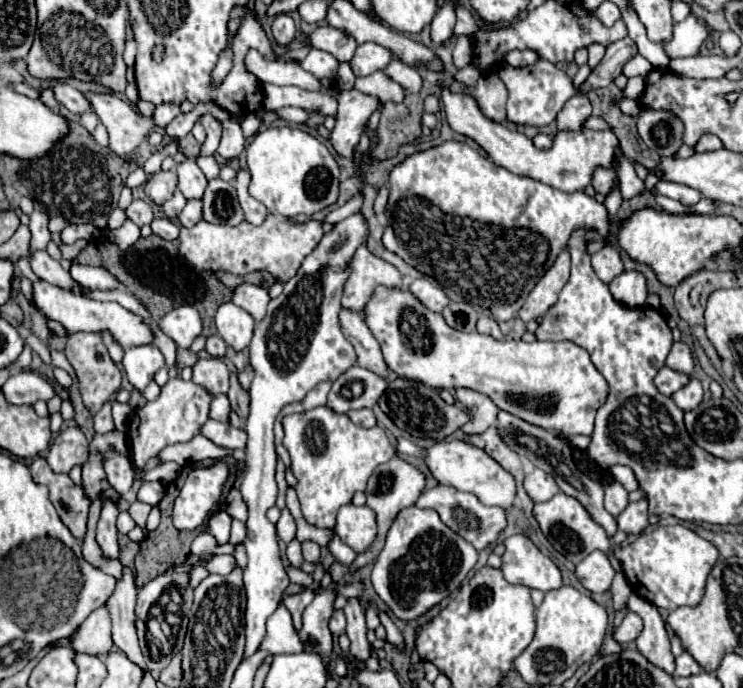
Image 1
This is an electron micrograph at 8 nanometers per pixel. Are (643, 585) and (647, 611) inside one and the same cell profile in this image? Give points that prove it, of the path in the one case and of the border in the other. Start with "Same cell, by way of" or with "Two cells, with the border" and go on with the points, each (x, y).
Two cells, with the border (633, 592), (636, 593), (636, 595), (642, 597), (642, 599), (646, 599), (646, 601), (652, 603), (654, 607), (659, 608)

